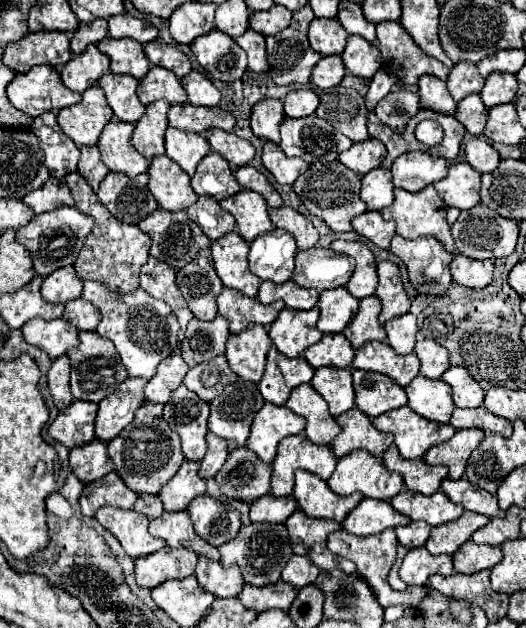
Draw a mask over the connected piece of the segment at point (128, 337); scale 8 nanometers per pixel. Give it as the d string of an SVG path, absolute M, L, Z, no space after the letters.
M94 280L84 282L82 298L98 306L102 320L96 332L114 342L122 358L122 364L126 366L130 376L142 376L150 380L156 374L158 364L166 356L172 356L176 348L176 336L178 336L180 326L178 326L176 314L164 300L156 300L148 296L148 292L144 292L142 288L126 296L120 296L116 292L108 292L108 288L104 288L100 282L94 282Z

